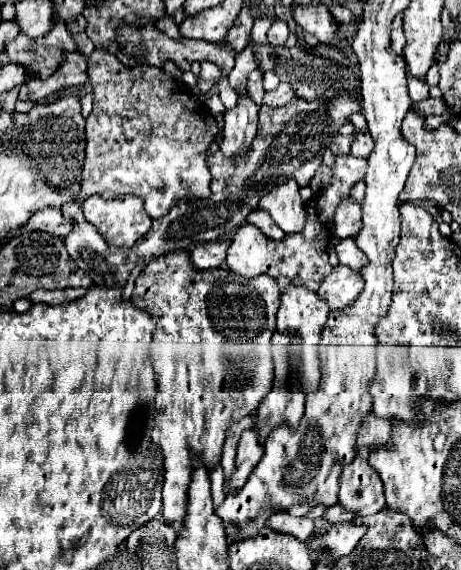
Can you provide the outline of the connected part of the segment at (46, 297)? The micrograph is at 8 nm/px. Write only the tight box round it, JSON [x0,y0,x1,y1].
[27,289,85,305]

